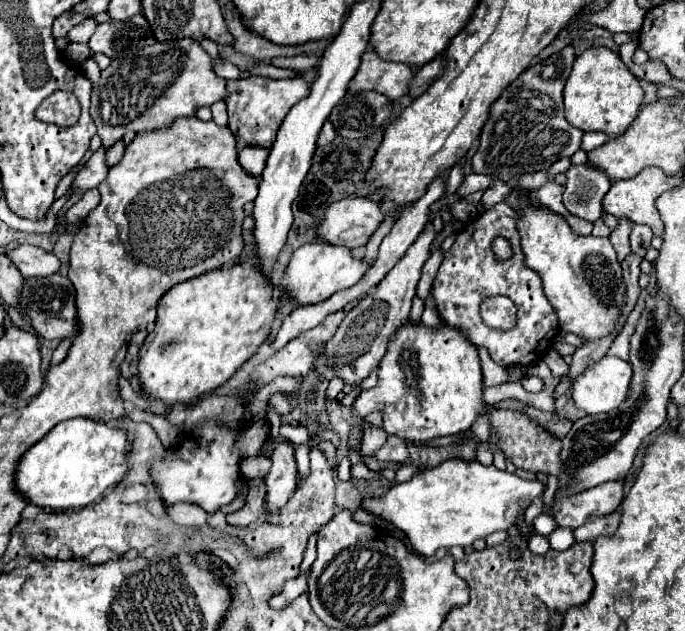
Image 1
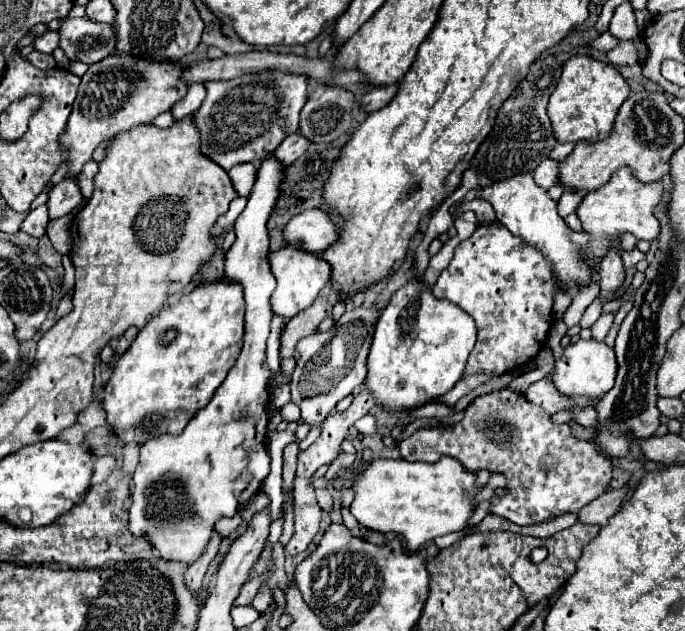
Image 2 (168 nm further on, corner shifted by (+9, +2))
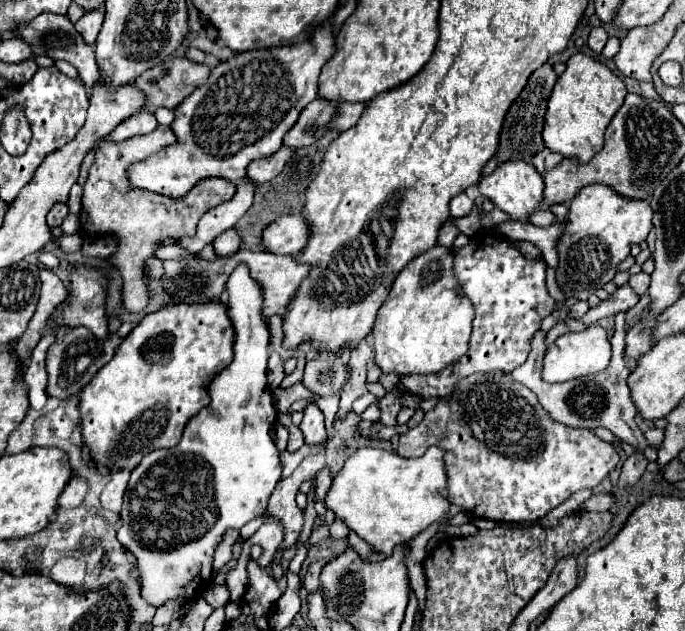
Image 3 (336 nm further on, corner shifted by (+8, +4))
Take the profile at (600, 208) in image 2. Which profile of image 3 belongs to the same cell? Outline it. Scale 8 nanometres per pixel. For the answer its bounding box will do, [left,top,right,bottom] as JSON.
[557,184,653,300]

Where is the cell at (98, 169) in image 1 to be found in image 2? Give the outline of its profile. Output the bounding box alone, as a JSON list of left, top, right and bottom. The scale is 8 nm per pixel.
[48,178,82,218]

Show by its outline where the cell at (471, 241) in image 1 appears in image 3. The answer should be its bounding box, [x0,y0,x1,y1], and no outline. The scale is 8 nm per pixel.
[401,230,555,398]

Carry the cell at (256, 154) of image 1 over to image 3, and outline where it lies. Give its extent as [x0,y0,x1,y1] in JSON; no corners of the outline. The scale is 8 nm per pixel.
[179,178,255,252]

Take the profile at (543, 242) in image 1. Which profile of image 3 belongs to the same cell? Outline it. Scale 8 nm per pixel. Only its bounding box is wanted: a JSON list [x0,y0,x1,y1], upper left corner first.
[479,162,543,224]

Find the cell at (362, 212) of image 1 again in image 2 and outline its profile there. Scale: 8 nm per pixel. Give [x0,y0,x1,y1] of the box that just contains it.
[284,208,338,252]

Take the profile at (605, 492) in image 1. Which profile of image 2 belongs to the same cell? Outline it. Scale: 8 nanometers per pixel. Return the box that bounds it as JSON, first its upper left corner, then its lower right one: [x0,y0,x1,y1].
[398,388,612,526]

